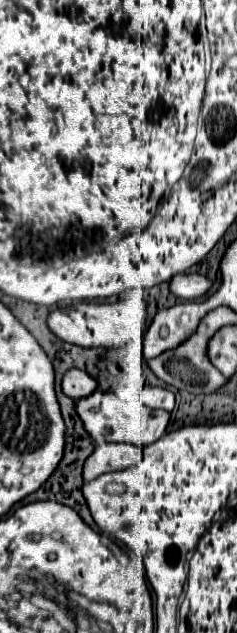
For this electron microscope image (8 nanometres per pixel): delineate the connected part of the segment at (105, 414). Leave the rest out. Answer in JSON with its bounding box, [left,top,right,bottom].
[74,391,170,447]

